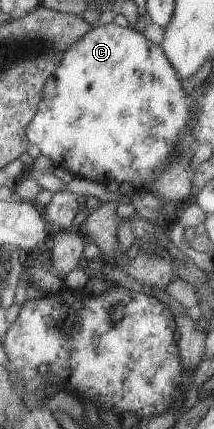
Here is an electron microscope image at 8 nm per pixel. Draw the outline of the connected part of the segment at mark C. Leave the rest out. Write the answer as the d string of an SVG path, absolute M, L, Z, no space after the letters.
M101 24L89 29L79 40L76 40L64 53L61 54L61 60L56 69L48 76L44 82L41 91L41 100L37 105L36 113L29 121L25 129L25 138L29 145L39 149L41 155L52 160L55 167L60 167L69 171L73 176L92 180L96 183L108 185L110 182L130 182L132 188L146 190L149 182L159 175L164 167L167 167L167 157L173 151L177 137L187 128L189 120L189 104L186 104L188 96L182 91L180 80L173 72L172 66L164 57L158 44L148 41L140 31L133 27L127 26L122 28L116 24Z

